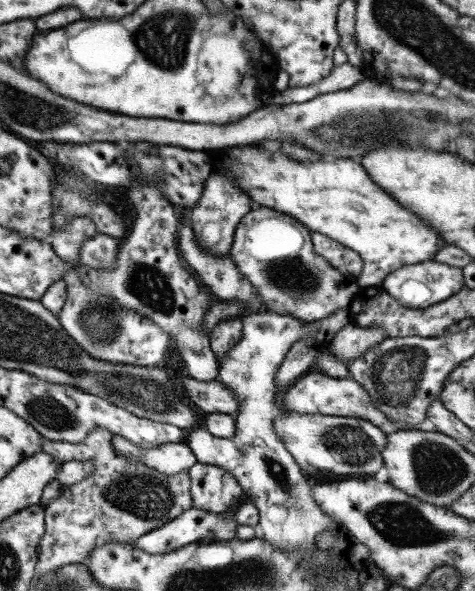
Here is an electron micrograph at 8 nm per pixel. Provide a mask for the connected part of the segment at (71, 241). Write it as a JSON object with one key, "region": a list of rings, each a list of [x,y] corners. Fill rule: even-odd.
{"region":[[[76,217],[62,229],[52,230],[48,243],[53,252],[62,260],[78,260],[80,245],[95,234],[90,218]]]}

